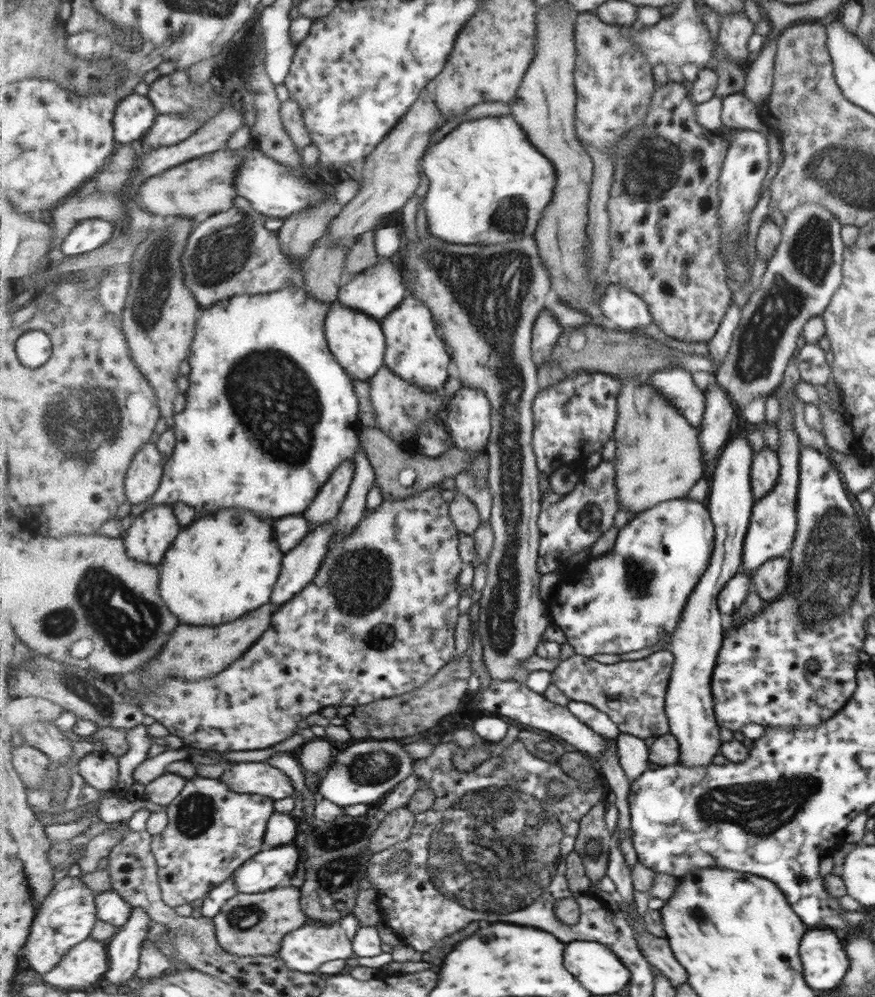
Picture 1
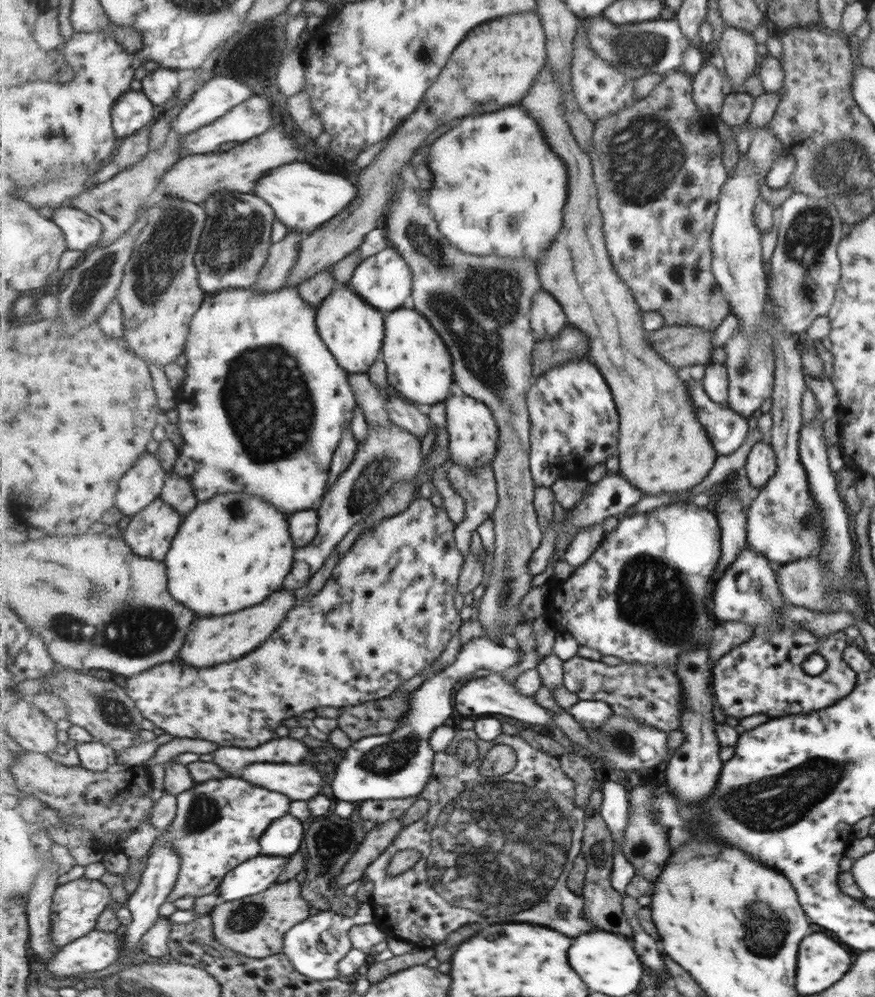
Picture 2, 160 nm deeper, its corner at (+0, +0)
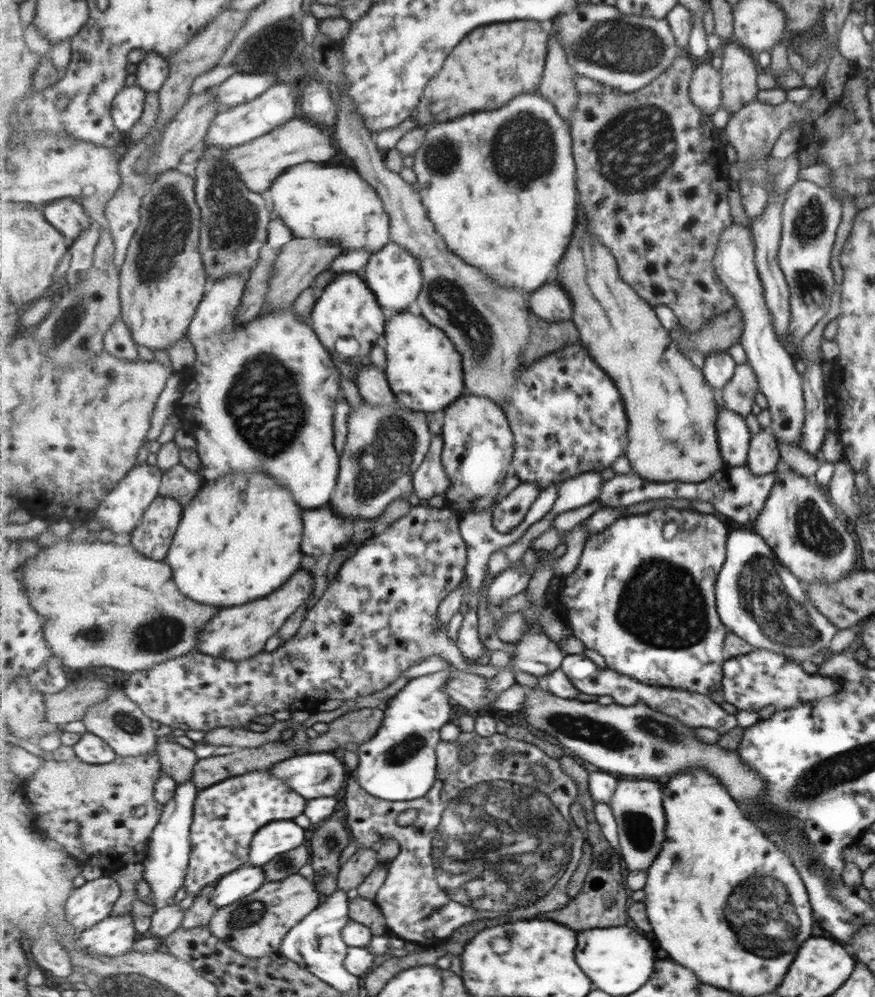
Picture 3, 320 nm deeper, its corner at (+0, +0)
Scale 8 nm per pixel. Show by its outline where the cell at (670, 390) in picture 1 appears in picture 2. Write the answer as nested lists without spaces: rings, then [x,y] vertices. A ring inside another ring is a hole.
[[[689,380],[686,382],[687,396],[693,404],[697,420],[708,432],[717,454],[730,455],[741,446],[747,435],[747,422],[738,416],[735,411],[715,404],[706,396],[700,381]]]

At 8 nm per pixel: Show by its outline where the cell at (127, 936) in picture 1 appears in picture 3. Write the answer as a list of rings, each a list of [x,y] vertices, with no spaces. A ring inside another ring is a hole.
[[[192,778],[178,785],[175,796],[164,805],[160,823],[153,831],[151,842],[148,844],[148,852],[143,863],[145,865],[144,880],[151,886],[151,897],[149,901],[145,901],[145,904],[152,906],[155,911],[165,908],[167,902],[174,898],[186,882],[192,851],[191,827],[198,791]]]

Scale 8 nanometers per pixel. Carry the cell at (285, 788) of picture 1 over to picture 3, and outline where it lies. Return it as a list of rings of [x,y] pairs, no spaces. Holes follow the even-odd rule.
[[[333,754],[295,755],[273,766],[275,777],[289,781],[307,800],[339,794],[347,780],[343,762]]]

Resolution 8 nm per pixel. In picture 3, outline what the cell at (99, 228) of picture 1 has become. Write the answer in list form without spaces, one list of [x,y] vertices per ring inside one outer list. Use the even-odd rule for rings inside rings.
[[[72,197],[49,202],[42,209],[48,221],[60,229],[72,244],[77,243],[78,236],[91,224],[91,216]]]

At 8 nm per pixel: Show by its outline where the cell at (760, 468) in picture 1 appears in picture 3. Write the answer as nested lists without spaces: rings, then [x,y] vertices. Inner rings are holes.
[[[760,428],[748,442],[745,466],[749,472],[761,476],[776,471],[780,462],[775,437],[766,428]]]

